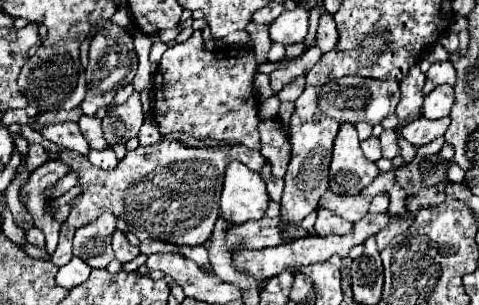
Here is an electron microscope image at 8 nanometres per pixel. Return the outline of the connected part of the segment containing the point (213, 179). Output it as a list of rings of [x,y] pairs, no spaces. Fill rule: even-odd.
[[[158,140],[152,146],[138,146],[134,152],[128,152],[126,158],[114,168],[114,170],[102,170],[90,164],[90,160],[82,154],[76,154],[70,150],[62,150],[60,154],[56,154],[58,160],[66,162],[70,166],[70,170],[78,172],[80,176],[80,186],[84,188],[84,192],[72,200],[72,212],[68,216],[68,220],[62,224],[62,232],[60,232],[60,242],[58,248],[52,256],[52,262],[56,266],[64,266],[72,260],[72,238],[74,232],[84,226],[94,222],[98,216],[102,216],[104,212],[112,212],[118,218],[122,218],[130,232],[136,234],[140,240],[146,238],[158,238],[164,242],[172,242],[178,246],[196,246],[196,244],[204,244],[214,230],[214,224],[220,216],[220,208],[218,208],[218,200],[220,200],[220,188],[224,182],[224,168],[232,162],[238,160],[242,164],[246,164],[250,170],[260,172],[266,164],[264,156],[258,150],[248,150],[244,146],[216,146],[216,148],[186,148],[180,142],[174,140]]]

